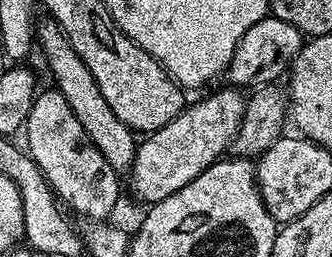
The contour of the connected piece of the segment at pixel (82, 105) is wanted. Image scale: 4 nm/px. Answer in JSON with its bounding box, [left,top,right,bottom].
[35,17,138,173]

